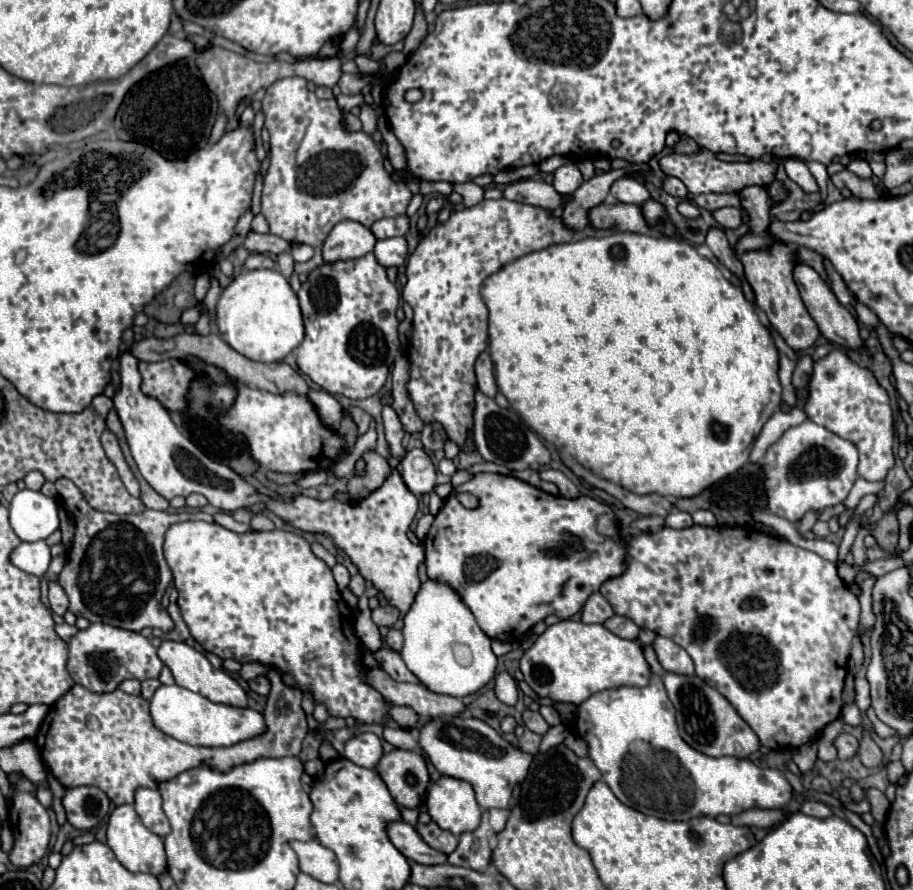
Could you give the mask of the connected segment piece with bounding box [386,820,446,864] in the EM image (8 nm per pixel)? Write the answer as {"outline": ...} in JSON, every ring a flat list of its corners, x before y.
{"outline":[[396,820,396,822,388,822,386,826,386,832,388,832,388,838,390,842,412,862,418,862,418,864,444,864,446,862,446,856,434,848,430,848,422,838,420,834,416,832,414,826,402,822,402,820]]}

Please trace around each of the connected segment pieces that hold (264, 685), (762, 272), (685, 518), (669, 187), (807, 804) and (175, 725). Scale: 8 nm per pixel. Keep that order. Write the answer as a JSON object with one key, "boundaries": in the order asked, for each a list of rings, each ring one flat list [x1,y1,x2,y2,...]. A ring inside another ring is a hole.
{"boundaries":[[[258,676,258,678,250,680,248,686,250,686,252,692,256,692,256,694,260,694,260,696,266,696,268,690,270,690,270,682,268,682,266,676]],[[774,244,772,250,764,252,746,252,740,256,740,262,744,266,744,278,752,286,754,296,756,296,756,306,768,316,770,324,778,330,778,334,786,340,786,344,792,350,808,350,816,338,820,336,816,322,808,314,798,288,792,280,792,266,796,262,796,256,790,246,784,244]],[[672,510,668,516,666,516,666,526,668,528,688,528,692,526,692,516,688,512,680,512,680,510]],[[664,178,662,180,662,188,672,194,672,196,678,196,678,198,686,198,686,186,678,180,678,178]],[[804,800,802,806,800,806,800,812,808,814,808,816,814,816,814,818,828,818,828,816,832,816,832,810,826,804,812,802,812,800]],[[178,684,172,686,160,686,154,696,150,698,150,716,152,722,158,730,164,734,192,744,192,746,206,746,206,748,216,748,216,746,234,746,242,740,250,740,254,736,260,736,266,730,264,718,256,710,238,710,230,708,226,704,214,704,208,698,190,692]]]}

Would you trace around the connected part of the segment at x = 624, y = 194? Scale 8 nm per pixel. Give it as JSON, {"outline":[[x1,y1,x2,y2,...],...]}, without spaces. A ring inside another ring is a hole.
{"outline":[[628,176,618,178,612,184,610,196,624,204,644,204,646,200,650,200,650,192,646,190,646,186,634,178,628,178]]}

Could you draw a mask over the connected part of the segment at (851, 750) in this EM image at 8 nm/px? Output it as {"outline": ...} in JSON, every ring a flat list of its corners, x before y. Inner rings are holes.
{"outline":[[848,732,838,734,834,738,834,746,838,750,838,758,840,760,848,760,848,758,852,758,858,752,858,740,852,734,848,734]]}

